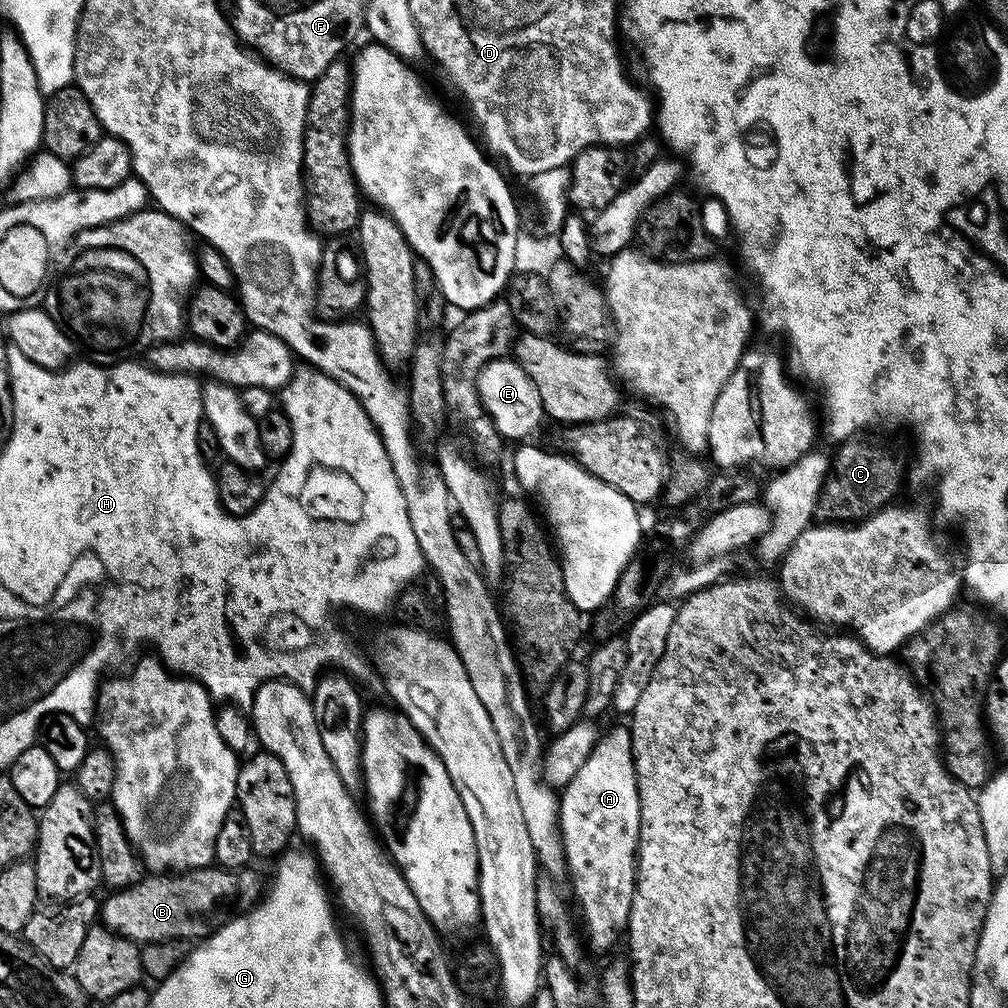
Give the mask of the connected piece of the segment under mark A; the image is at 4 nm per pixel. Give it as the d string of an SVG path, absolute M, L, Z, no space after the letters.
M627 727L612 728L608 733L601 735L597 739L596 744L590 750L589 757L586 758L578 772L574 774L569 784L564 786L558 796L560 805L560 838L564 847L564 863L566 865L567 875L572 875L572 892L576 895L575 907L586 908L586 910L594 910L594 924L602 924L602 932L604 926L612 926L612 924L620 924L624 929L628 926L628 915L630 914L630 906L634 898L634 890L636 889L636 848L640 845L640 799L638 798L638 778L636 777L636 763L632 757L632 734Z

